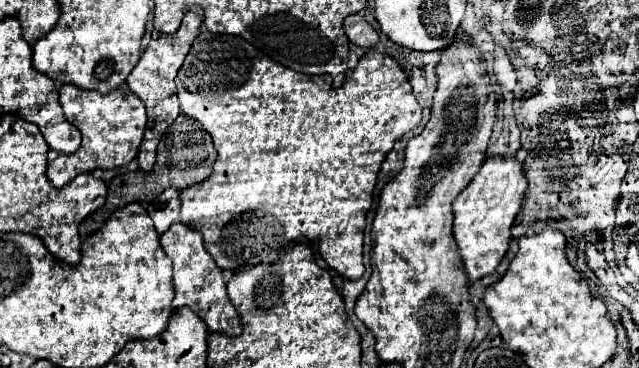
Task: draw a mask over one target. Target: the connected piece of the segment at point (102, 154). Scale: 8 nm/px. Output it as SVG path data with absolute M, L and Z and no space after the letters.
M62 85L60 105L66 119L80 129L82 145L76 153L58 155L48 163L48 179L54 187L64 187L80 173L128 165L138 155L138 147L146 131L146 109L140 97L136 97L128 87L118 87L110 93L98 93L84 91L74 85Z

